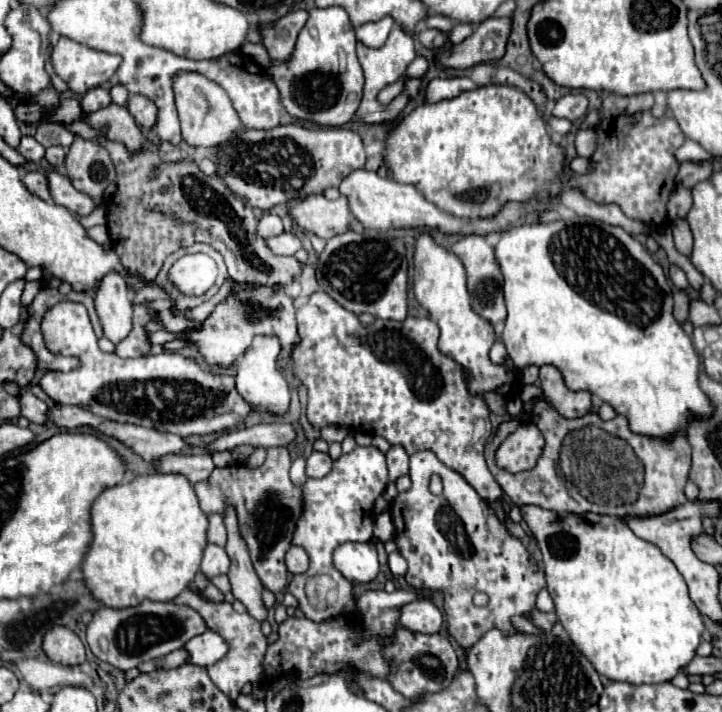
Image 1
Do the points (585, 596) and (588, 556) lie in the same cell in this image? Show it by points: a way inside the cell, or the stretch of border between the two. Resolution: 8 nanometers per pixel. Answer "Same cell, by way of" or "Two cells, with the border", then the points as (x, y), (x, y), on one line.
Same cell, by way of (591, 576)

